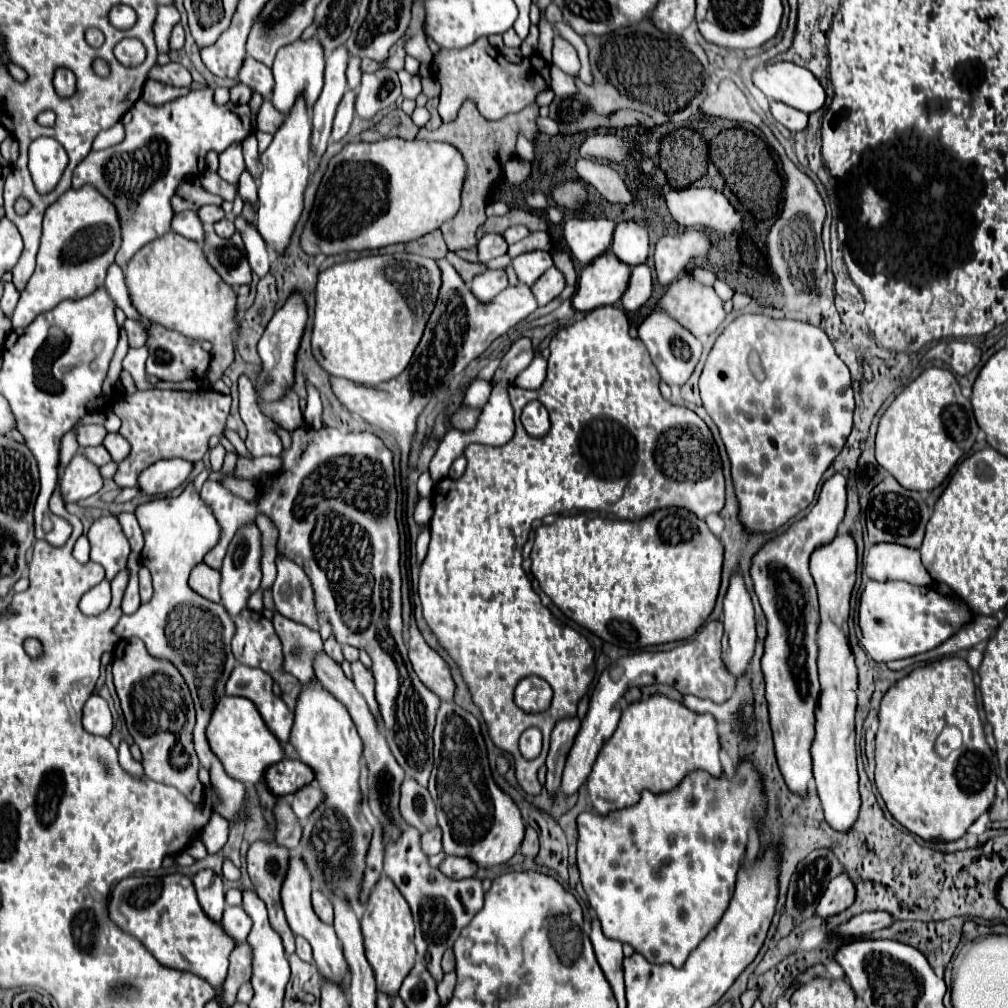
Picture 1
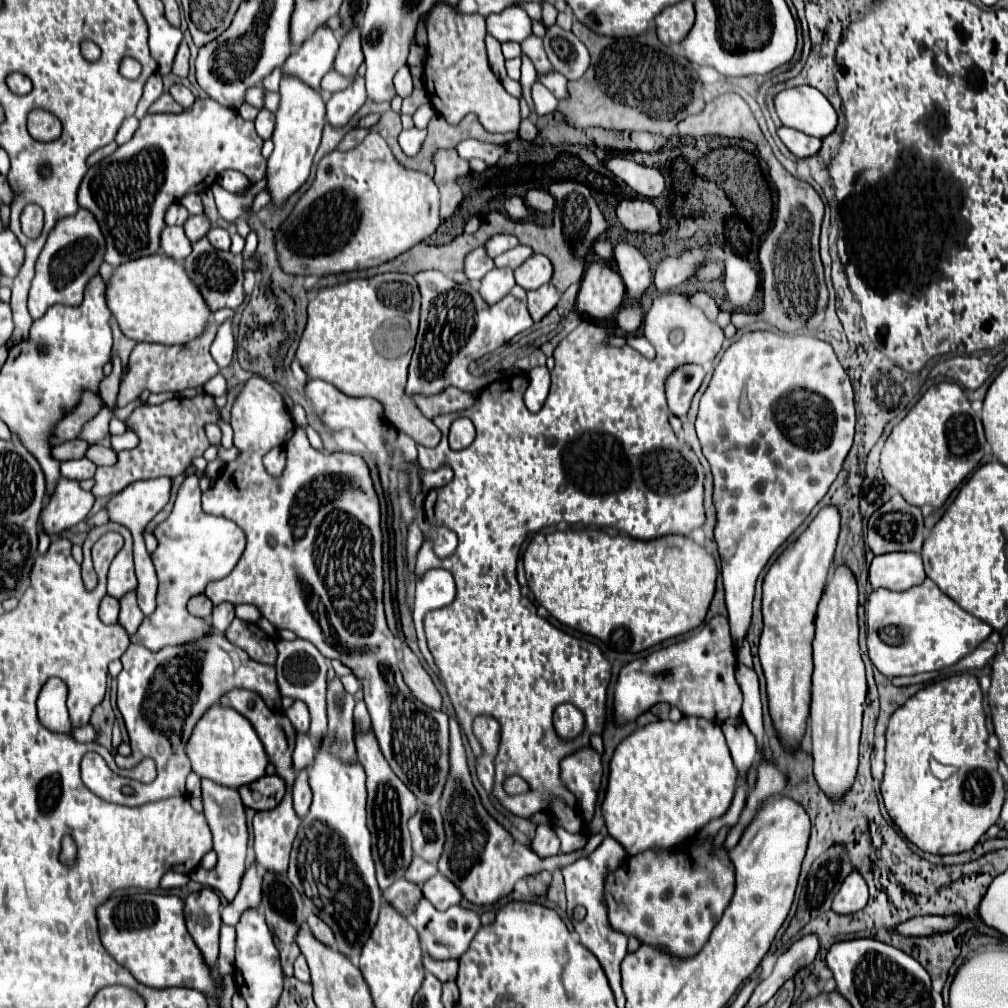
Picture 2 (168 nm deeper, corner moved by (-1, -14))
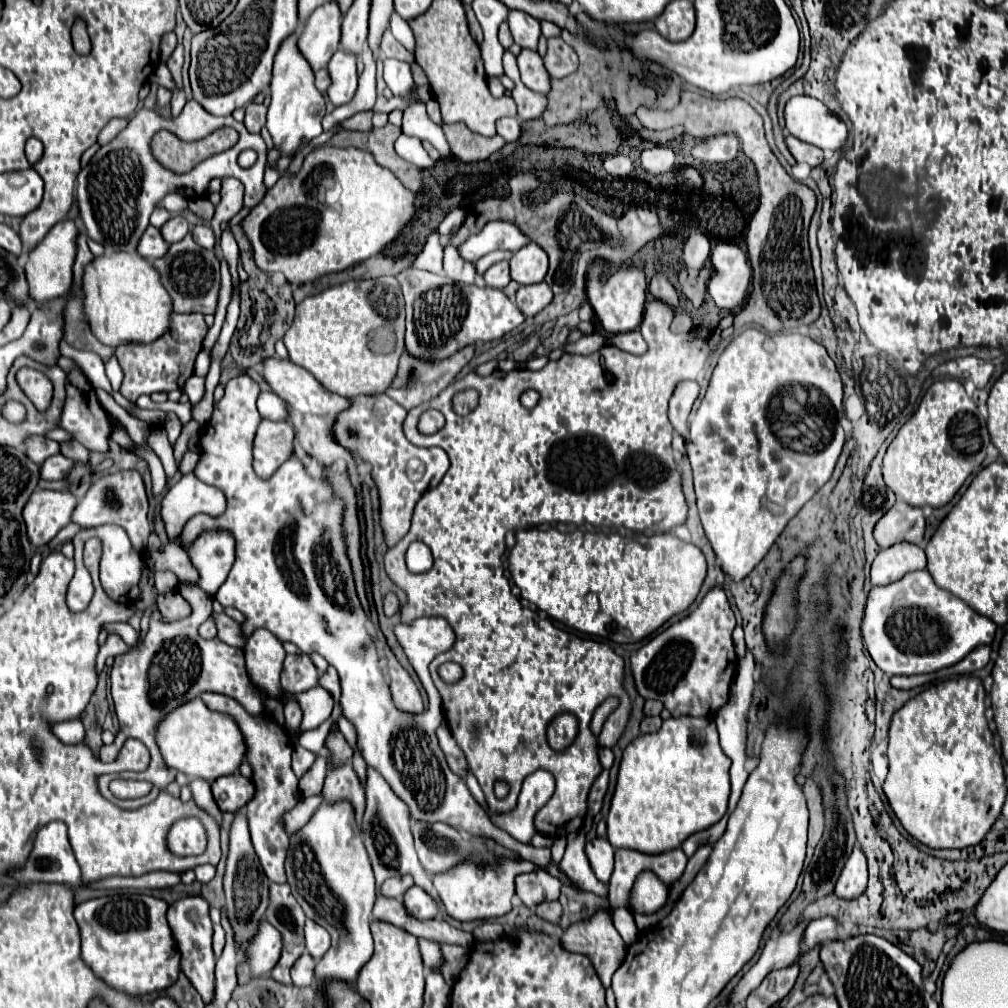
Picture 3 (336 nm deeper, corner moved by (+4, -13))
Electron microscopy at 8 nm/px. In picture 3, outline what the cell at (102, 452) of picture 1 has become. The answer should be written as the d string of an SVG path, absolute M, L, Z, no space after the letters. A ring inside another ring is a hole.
M55 454L55 456L49 456L47 462L43 462L39 466L39 476L43 480L61 480L63 474L67 474L67 470L71 470L71 460L69 458L63 458L61 454Z

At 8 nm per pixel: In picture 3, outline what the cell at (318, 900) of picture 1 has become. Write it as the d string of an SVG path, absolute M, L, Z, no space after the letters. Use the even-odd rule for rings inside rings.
M307 920L305 924L305 942L307 942L307 952L313 956L315 962L319 962L331 946L329 932L311 920Z

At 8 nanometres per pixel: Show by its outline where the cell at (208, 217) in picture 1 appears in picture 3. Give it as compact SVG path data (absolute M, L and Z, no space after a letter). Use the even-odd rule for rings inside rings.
M173 216L161 226L161 236L163 236L163 240L167 244L183 240L187 232L189 232L189 224L187 224L187 220L183 216Z

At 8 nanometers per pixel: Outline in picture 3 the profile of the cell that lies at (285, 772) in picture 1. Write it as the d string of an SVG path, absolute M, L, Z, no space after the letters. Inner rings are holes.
M229 774L215 778L215 782L211 782L211 792L219 810L235 812L249 800L255 788L249 778L243 778L241 774Z

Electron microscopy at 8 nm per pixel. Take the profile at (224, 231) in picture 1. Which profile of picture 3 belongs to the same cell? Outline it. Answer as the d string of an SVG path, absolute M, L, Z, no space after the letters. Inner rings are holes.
M195 226L191 230L193 234L193 240L203 246L203 248L213 248L215 246L215 236L213 236L213 230L209 226Z

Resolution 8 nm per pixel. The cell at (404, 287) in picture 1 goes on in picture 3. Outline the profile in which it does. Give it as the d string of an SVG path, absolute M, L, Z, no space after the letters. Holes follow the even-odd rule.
M393 276L351 280L297 304L295 320L283 342L291 362L309 370L327 390L353 398L387 390L405 348L403 326L403 294Z

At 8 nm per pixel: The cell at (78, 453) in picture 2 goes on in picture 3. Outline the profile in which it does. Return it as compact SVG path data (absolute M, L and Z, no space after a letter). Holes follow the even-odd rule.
M29 436L23 442L23 448L25 448L27 458L33 460L35 464L41 464L45 458L53 454L59 454L59 444L53 440L47 440L45 436Z

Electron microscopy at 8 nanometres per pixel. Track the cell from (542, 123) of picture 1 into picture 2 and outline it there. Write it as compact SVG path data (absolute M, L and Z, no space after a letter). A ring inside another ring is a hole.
M526 119L526 121L522 121L522 125L520 125L520 137L522 139L526 139L526 141L534 141L536 139L536 135L538 135L538 127L530 121L530 119Z

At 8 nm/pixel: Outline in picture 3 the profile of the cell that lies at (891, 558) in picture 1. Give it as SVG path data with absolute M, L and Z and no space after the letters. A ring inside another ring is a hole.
M899 542L891 548L881 550L871 566L871 582L873 584L891 584L899 578L903 578L907 572L923 570L927 566L925 552L911 544L911 542Z

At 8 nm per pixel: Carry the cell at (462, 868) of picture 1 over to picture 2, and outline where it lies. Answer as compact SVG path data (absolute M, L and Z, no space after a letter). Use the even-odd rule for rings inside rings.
M440 873L424 883L422 893L440 911L446 911L448 907L452 907L452 905L462 901L462 891L450 879L446 879Z

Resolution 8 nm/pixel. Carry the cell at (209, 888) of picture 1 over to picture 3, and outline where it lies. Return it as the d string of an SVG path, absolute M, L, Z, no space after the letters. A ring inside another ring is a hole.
M185 896L175 900L167 910L167 922L171 926L177 950L181 954L181 972L189 978L193 988L201 994L205 1004L211 1004L215 998L215 956L211 948L213 924L209 918L209 904L201 896Z

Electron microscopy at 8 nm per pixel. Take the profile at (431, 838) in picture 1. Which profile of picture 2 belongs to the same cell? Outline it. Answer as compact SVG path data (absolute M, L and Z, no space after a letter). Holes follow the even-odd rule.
M414 857L408 871L406 871L406 879L422 885L424 881L428 881L436 873L438 873L438 867L434 863L428 863L428 861L420 859L420 857Z

